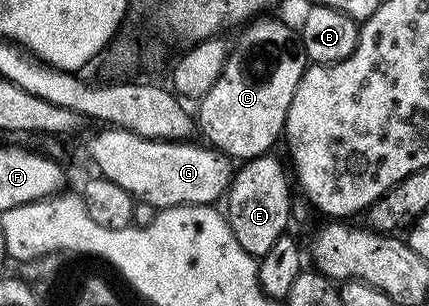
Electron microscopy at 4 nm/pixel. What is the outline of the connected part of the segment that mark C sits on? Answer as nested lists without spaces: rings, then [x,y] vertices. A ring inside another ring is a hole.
[[[261,16],[256,19],[258,21],[254,24],[254,26],[249,26],[245,31],[242,32],[241,35],[237,38],[237,43],[232,43],[231,49],[228,51],[225,67],[221,70],[221,75],[219,76],[219,80],[215,80],[215,84],[211,88],[211,92],[207,92],[205,97],[200,99],[199,106],[201,106],[201,112],[198,116],[197,114],[197,124],[199,130],[205,134],[205,139],[210,145],[222,152],[222,154],[226,154],[226,156],[235,159],[235,160],[244,160],[247,158],[255,158],[261,154],[268,153],[272,148],[273,144],[278,142],[278,140],[282,137],[285,128],[285,120],[287,116],[287,108],[291,108],[291,100],[295,96],[295,88],[299,88],[299,80],[303,76],[303,72],[305,71],[307,65],[307,59],[305,56],[305,50],[301,46],[301,39],[299,37],[298,31],[296,29],[293,30],[288,26],[285,22],[280,22],[277,18],[263,18],[267,16]]]

